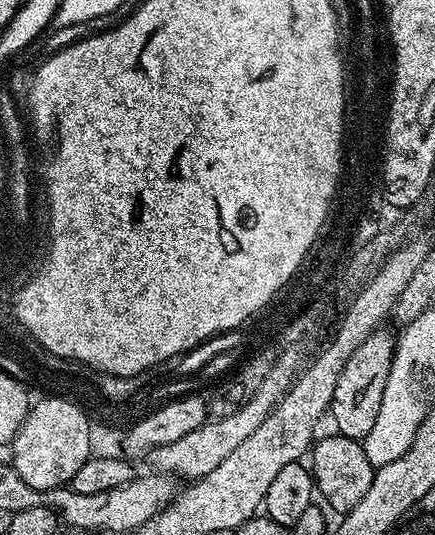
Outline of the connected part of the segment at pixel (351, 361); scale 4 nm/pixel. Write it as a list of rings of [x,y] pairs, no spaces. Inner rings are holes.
[[[374,331],[373,334],[348,358],[344,371],[340,373],[340,382],[336,386],[336,394],[332,394],[332,402],[328,413],[334,419],[337,435],[347,436],[353,440],[365,440],[368,430],[376,423],[376,414],[380,414],[380,402],[384,398],[384,386],[388,382],[388,374],[392,370],[396,336],[392,331]]]

